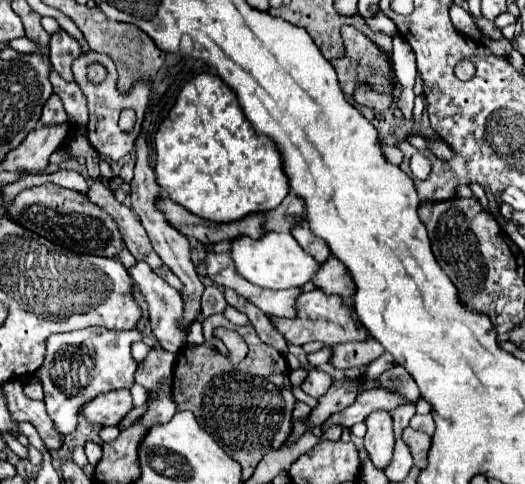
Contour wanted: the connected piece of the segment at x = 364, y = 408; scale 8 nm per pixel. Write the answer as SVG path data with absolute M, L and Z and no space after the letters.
M382 387L366 389L356 397L356 401L348 409L344 409L340 413L334 413L330 419L326 419L326 423L322 425L322 433L326 433L332 425L340 425L340 427L350 429L354 423L364 421L372 411L376 411L376 409L394 411L402 403L406 403L406 399L398 393L386 391Z

